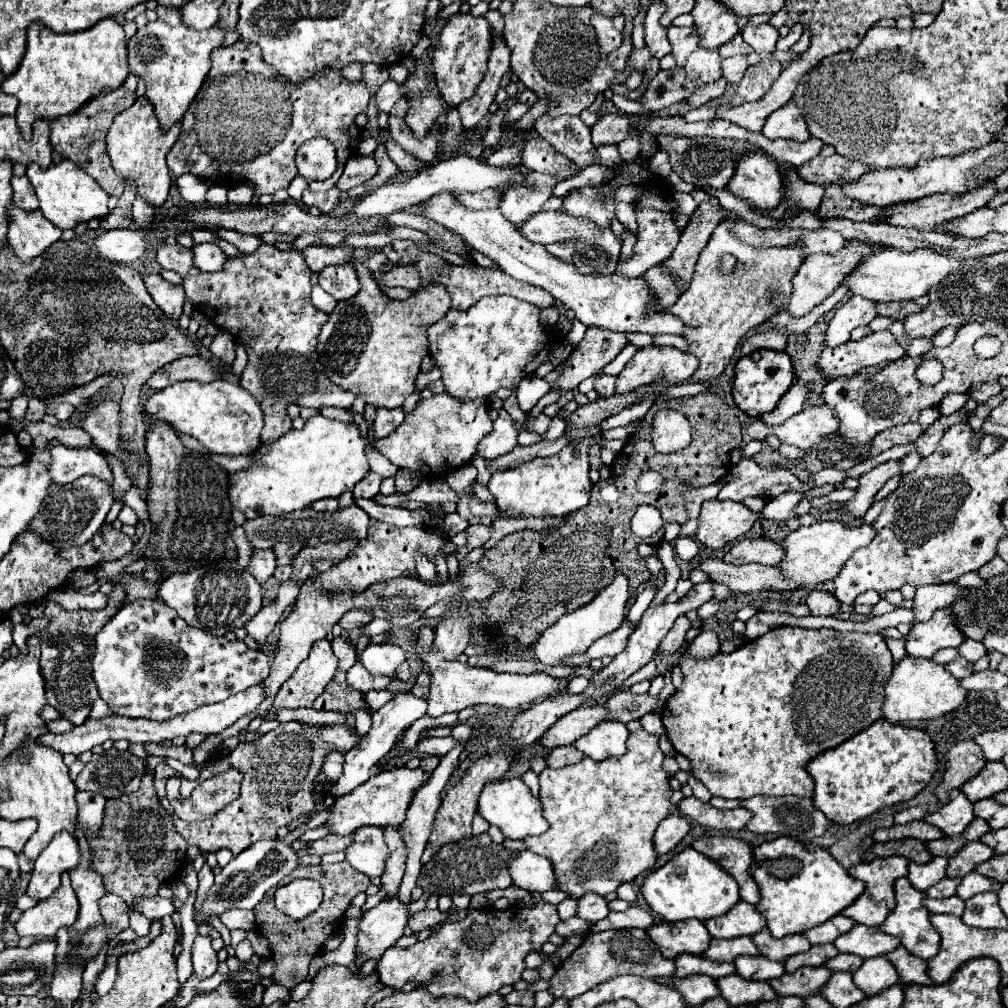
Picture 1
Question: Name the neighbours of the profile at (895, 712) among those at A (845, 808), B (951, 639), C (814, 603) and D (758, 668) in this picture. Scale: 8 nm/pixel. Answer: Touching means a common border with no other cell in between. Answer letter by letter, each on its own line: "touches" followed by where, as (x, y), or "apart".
A: touches (890, 722)
B: touches (919, 657)
C: apart
D: touches (884, 692)

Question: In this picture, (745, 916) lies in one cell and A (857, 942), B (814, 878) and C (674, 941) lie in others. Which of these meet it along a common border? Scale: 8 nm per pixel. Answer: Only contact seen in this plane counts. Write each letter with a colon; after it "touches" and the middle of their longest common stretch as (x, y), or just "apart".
A: apart
B: touches (762, 915)
C: touches (707, 929)

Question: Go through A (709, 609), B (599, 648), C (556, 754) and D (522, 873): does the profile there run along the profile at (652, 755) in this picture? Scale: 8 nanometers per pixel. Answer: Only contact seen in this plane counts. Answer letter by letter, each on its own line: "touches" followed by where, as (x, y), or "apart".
A: apart
B: apart
C: touches (567, 765)
D: touches (549, 862)

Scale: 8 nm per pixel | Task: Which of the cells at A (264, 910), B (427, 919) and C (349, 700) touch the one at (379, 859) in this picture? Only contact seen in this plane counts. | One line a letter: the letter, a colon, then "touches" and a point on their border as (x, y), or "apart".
A: touches (355, 869)
B: apart
C: apart

